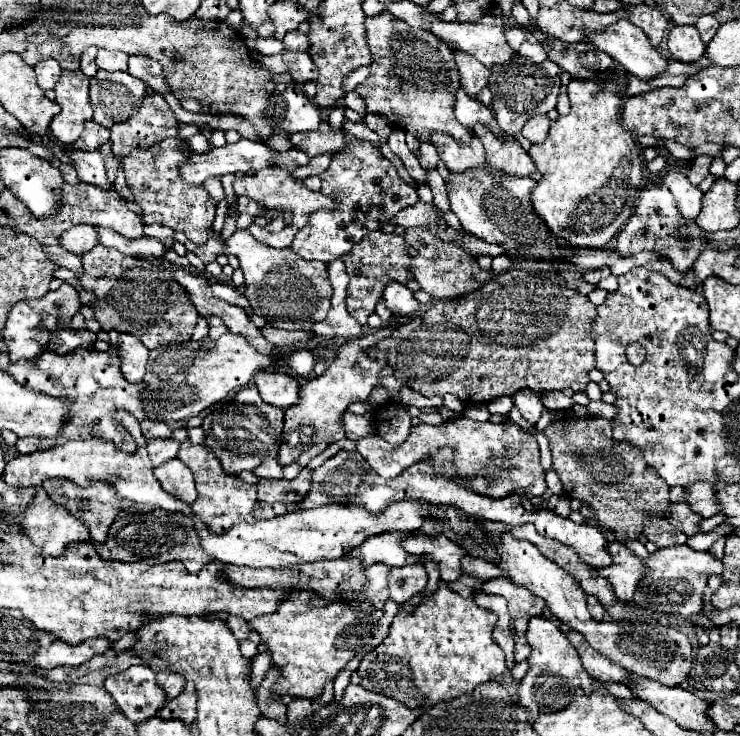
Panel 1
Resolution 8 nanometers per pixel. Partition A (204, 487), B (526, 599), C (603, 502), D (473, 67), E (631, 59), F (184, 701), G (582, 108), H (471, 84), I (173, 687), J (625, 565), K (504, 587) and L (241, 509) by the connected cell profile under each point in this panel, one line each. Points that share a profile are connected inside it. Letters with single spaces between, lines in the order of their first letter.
A L
B K
C
D H
E
F
G
I
J

